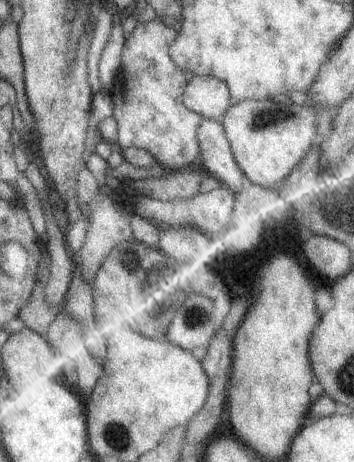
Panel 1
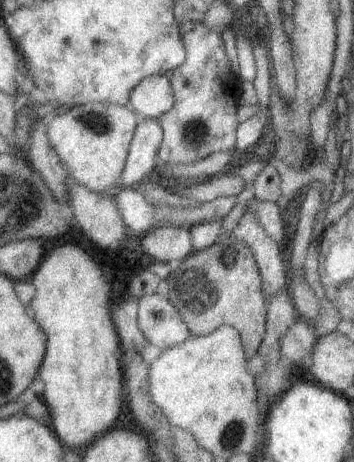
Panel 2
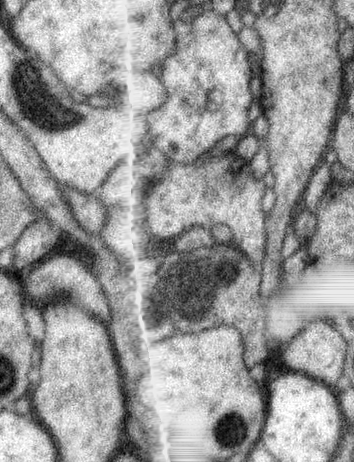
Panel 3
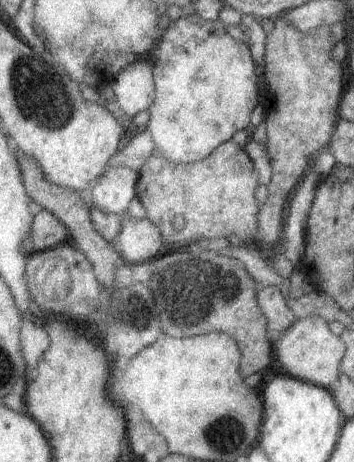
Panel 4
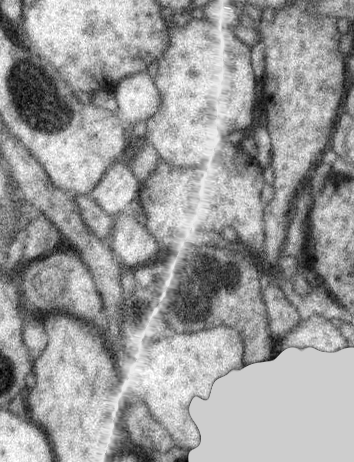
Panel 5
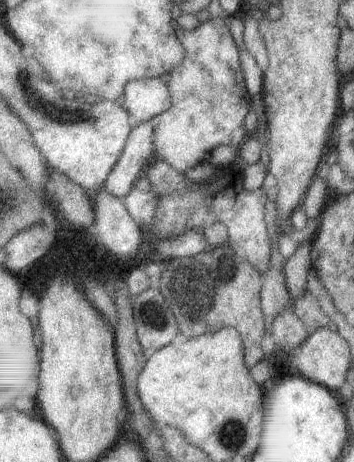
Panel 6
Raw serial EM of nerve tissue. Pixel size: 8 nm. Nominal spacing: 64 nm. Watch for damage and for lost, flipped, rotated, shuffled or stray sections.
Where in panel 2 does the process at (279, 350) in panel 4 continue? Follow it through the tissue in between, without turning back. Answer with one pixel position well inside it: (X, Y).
(335, 362)

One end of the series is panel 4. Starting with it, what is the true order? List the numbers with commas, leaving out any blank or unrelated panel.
4, 5, 3, 6, 1, 2

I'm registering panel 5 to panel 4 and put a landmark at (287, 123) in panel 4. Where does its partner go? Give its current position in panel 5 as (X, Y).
(288, 118)

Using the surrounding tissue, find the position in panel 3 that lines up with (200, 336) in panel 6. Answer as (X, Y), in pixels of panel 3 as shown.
(199, 332)

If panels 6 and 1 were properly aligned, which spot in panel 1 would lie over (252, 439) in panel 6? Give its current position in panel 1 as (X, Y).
(98, 441)

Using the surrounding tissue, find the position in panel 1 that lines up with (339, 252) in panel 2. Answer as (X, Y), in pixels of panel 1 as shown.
(17, 250)

